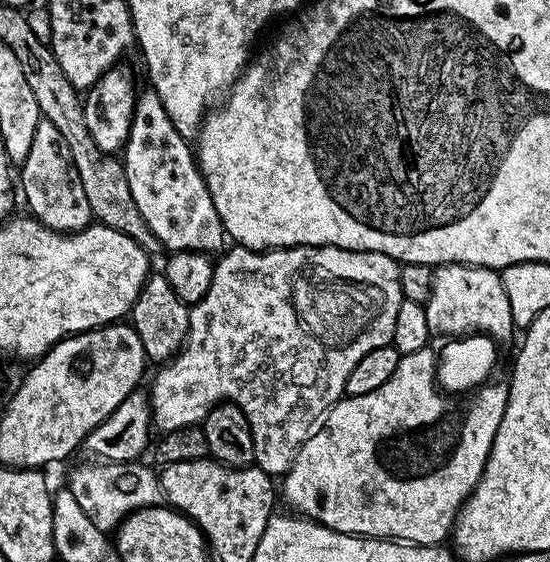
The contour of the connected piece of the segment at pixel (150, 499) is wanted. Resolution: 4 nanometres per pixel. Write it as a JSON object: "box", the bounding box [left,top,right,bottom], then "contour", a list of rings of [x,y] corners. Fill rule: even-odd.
{"box":[68,461,163,535],"contour":[[[102,461],[98,465],[82,465],[70,473],[68,488],[80,503],[84,515],[95,527],[107,535],[113,534],[129,513],[163,504],[162,483],[159,474],[149,464],[137,461]],[[153,471],[155,473],[153,473]]]}

